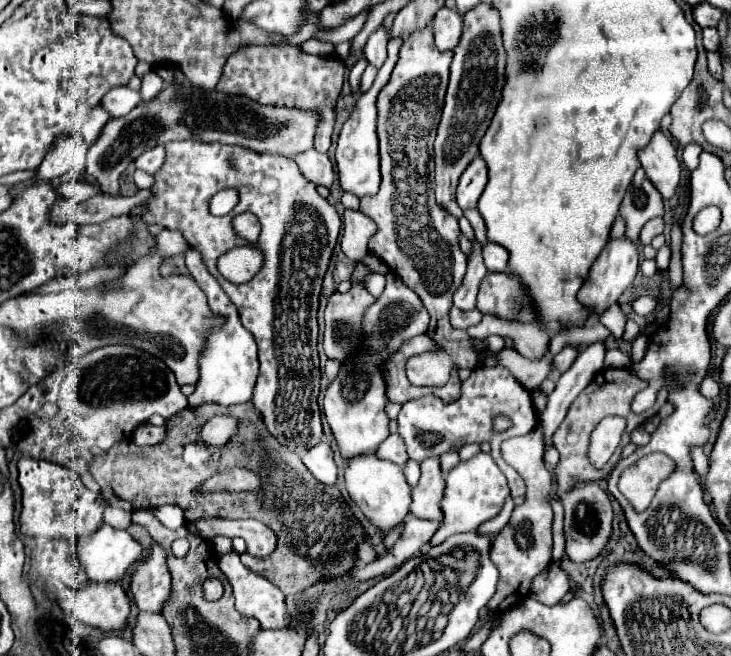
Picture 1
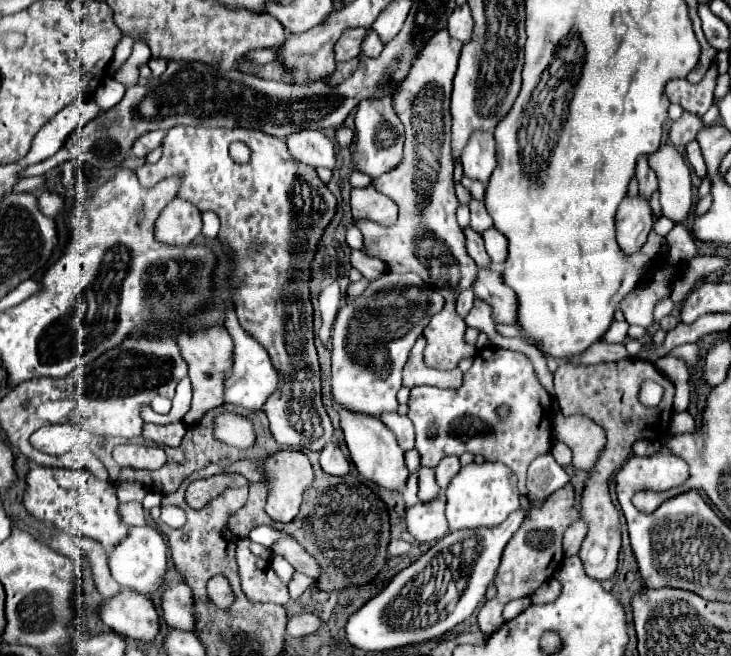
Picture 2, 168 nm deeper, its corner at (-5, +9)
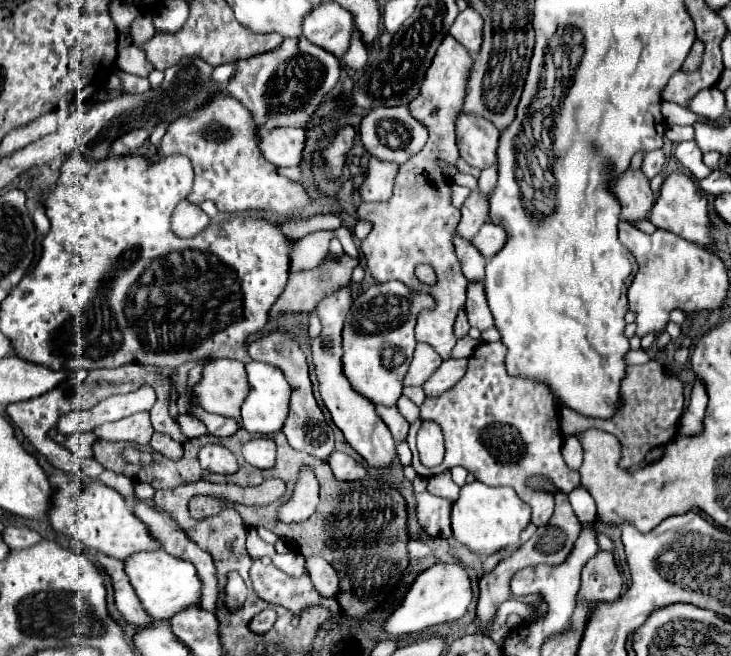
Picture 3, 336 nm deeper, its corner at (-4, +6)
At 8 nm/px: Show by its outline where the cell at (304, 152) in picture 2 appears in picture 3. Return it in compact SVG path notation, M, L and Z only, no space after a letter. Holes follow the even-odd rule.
M279 127L265 135L259 135L259 151L265 161L277 167L297 167L305 145L305 129Z

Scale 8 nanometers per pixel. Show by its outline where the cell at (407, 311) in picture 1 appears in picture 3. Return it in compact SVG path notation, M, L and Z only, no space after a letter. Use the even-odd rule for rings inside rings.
M399 281L373 285L353 301L343 327L343 371L357 393L369 397L375 405L391 407L397 403L417 343L413 337L417 315L431 305L429 295L413 295Z

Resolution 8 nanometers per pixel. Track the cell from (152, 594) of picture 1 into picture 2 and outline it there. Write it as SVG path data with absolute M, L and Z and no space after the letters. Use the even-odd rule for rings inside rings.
M172 582L162 588L160 594L160 618L174 628L194 632L192 616L192 592L186 584Z

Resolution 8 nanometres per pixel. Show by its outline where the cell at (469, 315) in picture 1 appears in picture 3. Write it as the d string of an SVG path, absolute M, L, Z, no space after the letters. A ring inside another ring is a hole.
M481 281L469 283L467 301L465 301L465 313L467 313L469 325L477 327L479 331L485 331L485 329L495 325L493 315L491 315L489 307L487 307L487 301L485 301L485 291L483 291Z

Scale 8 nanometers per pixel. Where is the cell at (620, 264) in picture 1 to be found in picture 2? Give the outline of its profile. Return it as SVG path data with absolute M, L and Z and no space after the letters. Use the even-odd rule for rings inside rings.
M626 196L616 212L616 240L620 250L626 256L640 252L642 246L646 244L652 224L654 224L654 216L650 204L640 196L636 198Z

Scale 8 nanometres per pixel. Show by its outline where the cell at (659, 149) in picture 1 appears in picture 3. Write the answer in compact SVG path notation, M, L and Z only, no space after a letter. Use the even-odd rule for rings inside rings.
M671 173L663 187L661 195L657 197L649 217L647 217L657 229L665 229L671 233L677 233L679 237L693 241L705 249L715 247L715 237L711 235L711 219L709 219L709 203L705 193L695 185L695 181L683 173Z

